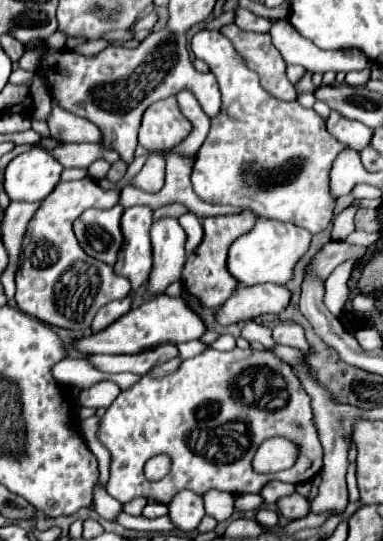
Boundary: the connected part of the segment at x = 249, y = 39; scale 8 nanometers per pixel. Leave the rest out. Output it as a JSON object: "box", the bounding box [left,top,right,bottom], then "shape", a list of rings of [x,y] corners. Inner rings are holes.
{"box":[220,23,296,101],"shape":[[[234,23],[224,25],[220,31],[232,41],[248,69],[258,73],[260,85],[272,93],[272,97],[282,101],[296,99],[296,89],[286,77],[286,63],[280,57],[280,51],[272,45],[268,33],[248,33],[238,29]]]}

